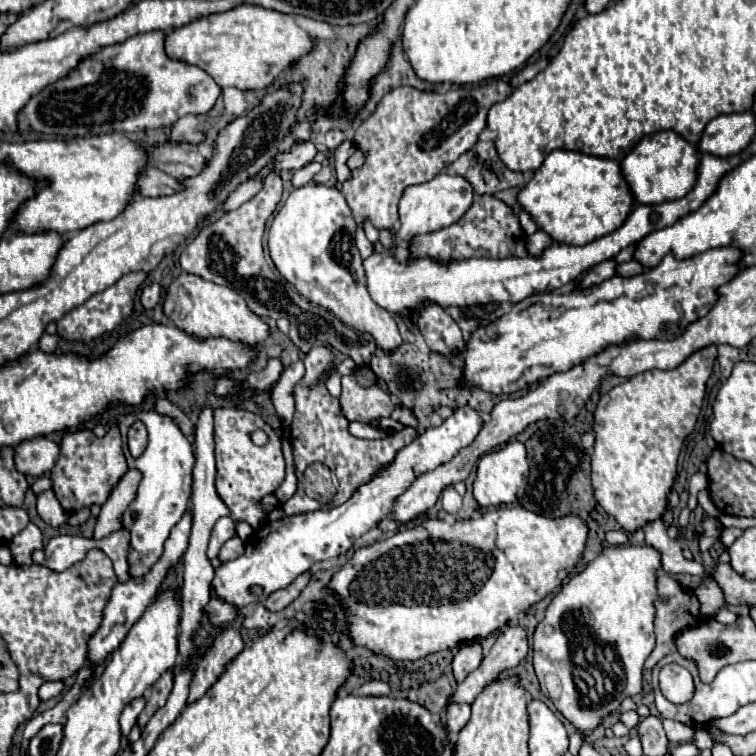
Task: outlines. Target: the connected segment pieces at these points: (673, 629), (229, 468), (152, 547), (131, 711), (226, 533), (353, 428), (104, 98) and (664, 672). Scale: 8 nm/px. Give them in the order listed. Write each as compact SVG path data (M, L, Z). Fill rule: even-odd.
M659 574L659 598L655 608L655 648L645 660L647 670L651 670L665 654L675 652L675 634L695 626L699 620L699 606L695 596L669 574Z
M227 406L215 410L215 458L217 458L217 492L221 500L231 510L235 522L247 522L253 530L265 524L265 512L259 506L259 500L265 494L273 494L285 478L285 460L281 452L281 438L275 430L257 414ZM263 430L267 434L267 444L257 446L251 442L251 432Z
M133 412L127 416L119 416L119 428L123 436L123 452L129 462L129 468L137 468L143 474L139 484L137 498L131 502L127 512L123 514L123 526L131 532L131 550L129 550L129 568L131 576L143 576L161 556L163 544L171 532L171 528L181 520L187 510L191 498L191 470L195 464L193 446L183 436L173 418L159 412ZM135 418L141 418L147 426L147 448L139 458L133 458L127 450L127 430Z
M141 696L139 700L133 700L131 704L127 704L127 708L123 710L123 714L121 714L121 732L123 732L123 736L127 736L129 734L129 730L135 726L135 722L137 722L137 716L139 716L139 712L145 708L145 698Z
M229 516L219 518L217 524L215 524L215 528L213 528L213 532L211 532L211 540L209 540L207 556L209 556L211 560L217 558L219 548L221 548L229 538L233 538L233 536L235 536L235 522L233 522Z
M351 422L349 424L349 432L357 438L383 438L385 432L381 428L373 428L369 424L363 424L363 422Z
M159 30L145 32L127 38L123 44L111 44L87 56L87 60L81 60L77 64L71 76L65 76L63 80L49 84L47 88L43 88L43 92L39 92L39 96L33 96L23 106L23 112L19 112L19 120L17 120L19 132L25 132L25 126L41 134L63 136L63 138L109 134L109 132L139 132L139 130L167 128L175 124L175 120L187 114L209 112L215 100L219 98L221 88L201 68L189 66L185 62L169 60L163 48L163 40L165 40L165 32Z
M667 664L661 668L659 686L661 686L663 696L667 700L671 700L673 704L689 702L693 698L693 692L695 692L693 678L691 678L689 670L685 670L677 664Z

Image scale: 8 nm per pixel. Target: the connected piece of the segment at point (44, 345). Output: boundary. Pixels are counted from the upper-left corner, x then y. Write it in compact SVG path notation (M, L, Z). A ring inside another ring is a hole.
M44 333L39 340L38 347L45 353L53 353L57 349L58 341L59 341L59 336L57 334L50 335Z

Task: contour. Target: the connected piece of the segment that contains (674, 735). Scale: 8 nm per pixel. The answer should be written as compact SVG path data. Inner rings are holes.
M663 720L663 728L667 732L667 738L671 744L681 744L681 742L691 742L695 730L687 724L675 722L675 720Z

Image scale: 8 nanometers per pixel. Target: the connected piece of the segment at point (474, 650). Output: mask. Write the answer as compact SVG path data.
M477 642L463 646L455 658L453 658L453 676L457 682L463 682L467 678L467 674L471 674L475 668L479 668L483 660L483 652L481 646Z

